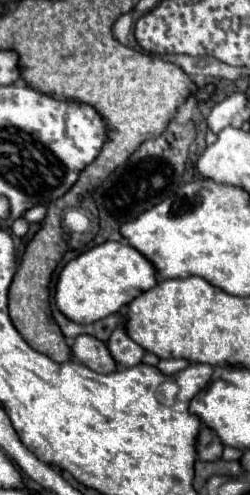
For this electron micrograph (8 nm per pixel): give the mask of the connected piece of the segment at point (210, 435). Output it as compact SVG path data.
M202 424L200 436L198 436L198 458L212 462L212 460L222 458L222 450L224 450L224 444L220 442L218 434L206 424Z

